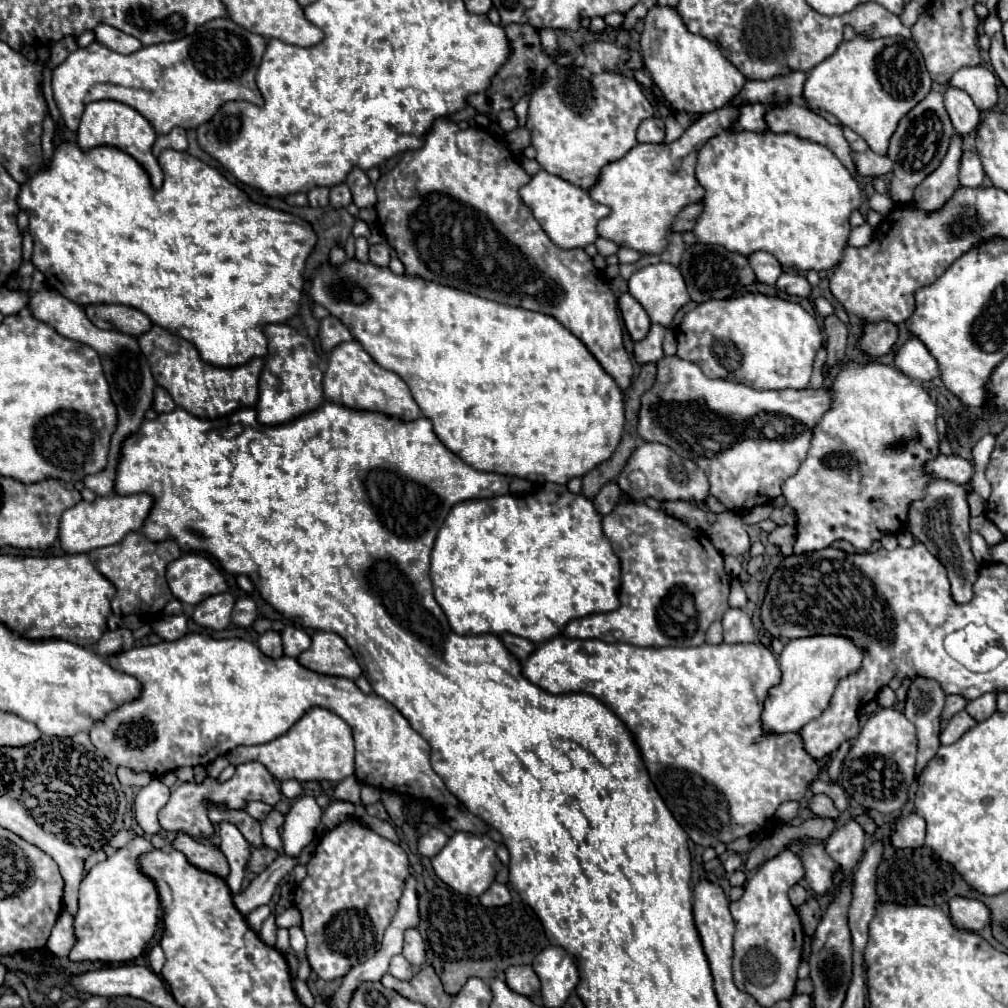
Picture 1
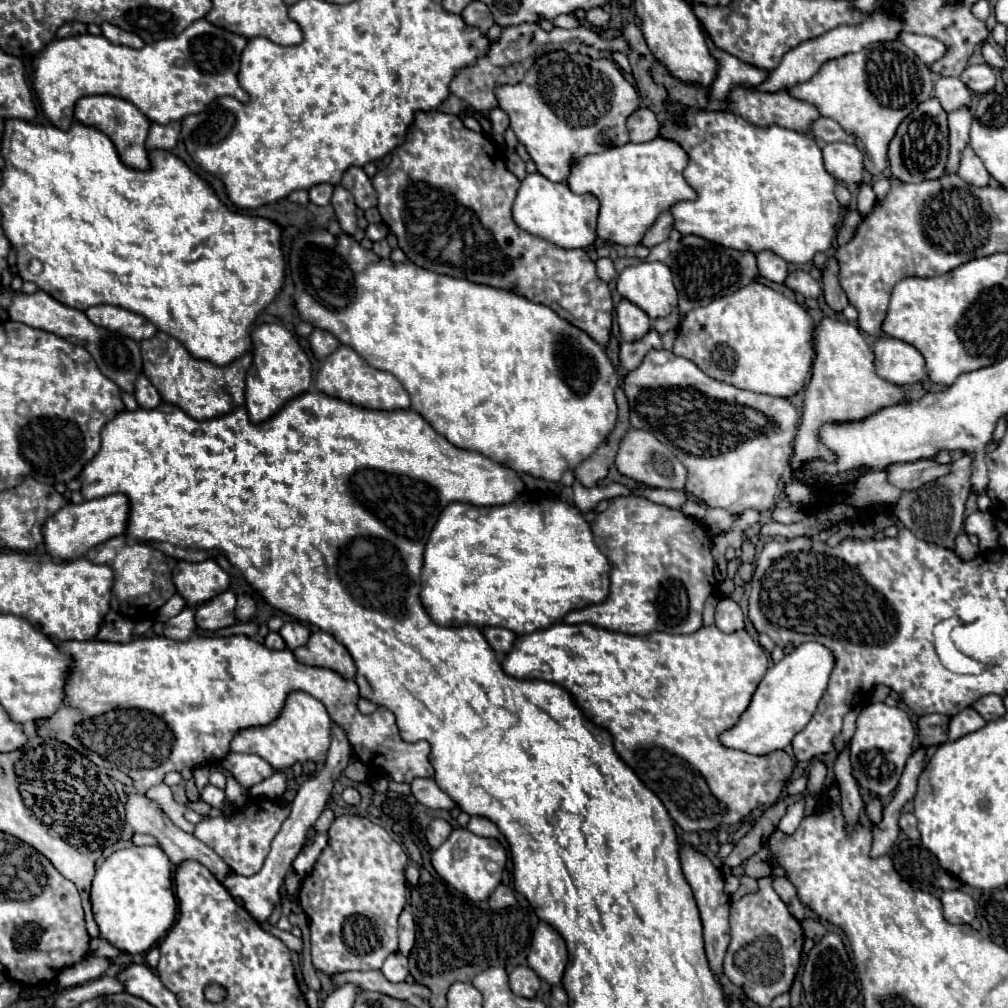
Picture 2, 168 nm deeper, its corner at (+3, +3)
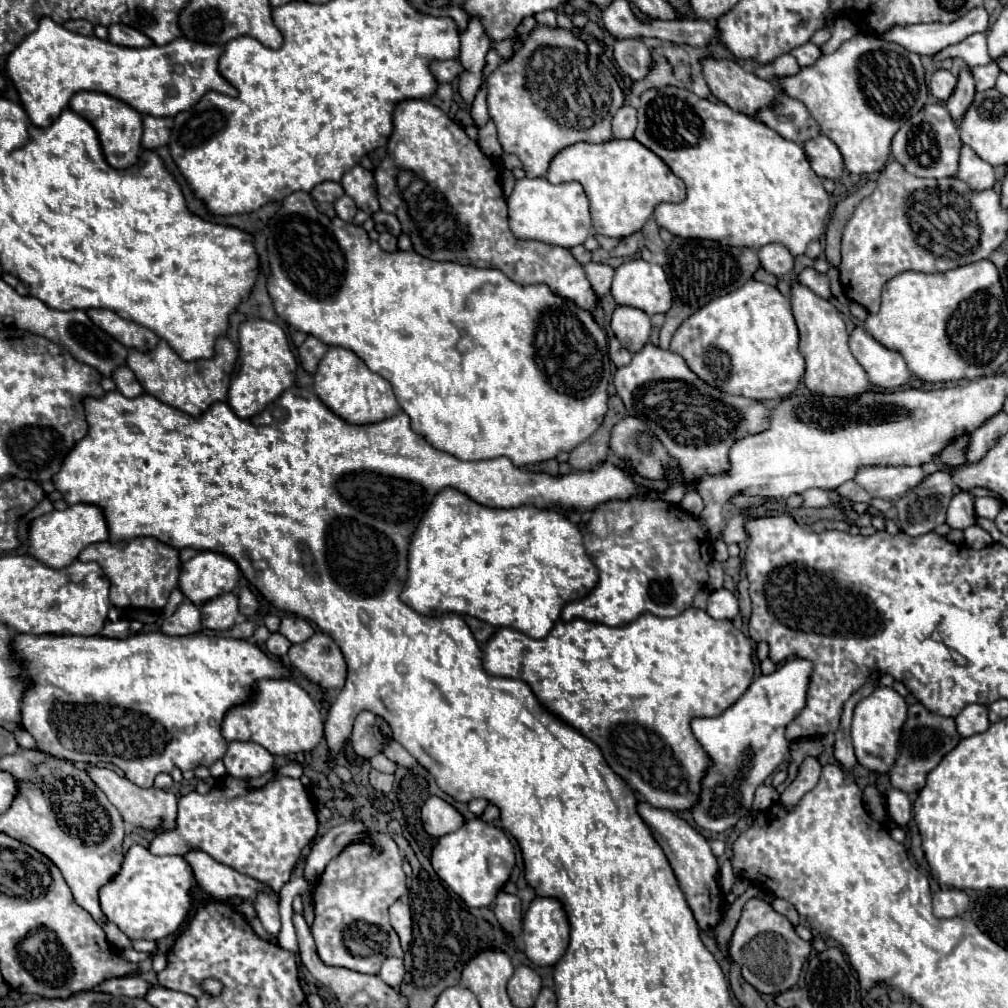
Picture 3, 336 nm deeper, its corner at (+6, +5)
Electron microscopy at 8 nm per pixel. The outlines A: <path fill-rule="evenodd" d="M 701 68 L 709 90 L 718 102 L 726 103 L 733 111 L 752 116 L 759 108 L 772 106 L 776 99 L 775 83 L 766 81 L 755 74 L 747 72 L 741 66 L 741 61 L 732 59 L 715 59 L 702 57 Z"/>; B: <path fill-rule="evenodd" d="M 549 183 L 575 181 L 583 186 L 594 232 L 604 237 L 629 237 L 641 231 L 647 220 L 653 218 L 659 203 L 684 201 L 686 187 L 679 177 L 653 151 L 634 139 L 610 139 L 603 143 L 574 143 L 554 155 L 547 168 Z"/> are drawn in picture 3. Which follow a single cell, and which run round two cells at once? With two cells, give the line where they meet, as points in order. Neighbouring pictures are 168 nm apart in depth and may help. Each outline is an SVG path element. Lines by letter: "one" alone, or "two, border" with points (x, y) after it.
A: one
B: one

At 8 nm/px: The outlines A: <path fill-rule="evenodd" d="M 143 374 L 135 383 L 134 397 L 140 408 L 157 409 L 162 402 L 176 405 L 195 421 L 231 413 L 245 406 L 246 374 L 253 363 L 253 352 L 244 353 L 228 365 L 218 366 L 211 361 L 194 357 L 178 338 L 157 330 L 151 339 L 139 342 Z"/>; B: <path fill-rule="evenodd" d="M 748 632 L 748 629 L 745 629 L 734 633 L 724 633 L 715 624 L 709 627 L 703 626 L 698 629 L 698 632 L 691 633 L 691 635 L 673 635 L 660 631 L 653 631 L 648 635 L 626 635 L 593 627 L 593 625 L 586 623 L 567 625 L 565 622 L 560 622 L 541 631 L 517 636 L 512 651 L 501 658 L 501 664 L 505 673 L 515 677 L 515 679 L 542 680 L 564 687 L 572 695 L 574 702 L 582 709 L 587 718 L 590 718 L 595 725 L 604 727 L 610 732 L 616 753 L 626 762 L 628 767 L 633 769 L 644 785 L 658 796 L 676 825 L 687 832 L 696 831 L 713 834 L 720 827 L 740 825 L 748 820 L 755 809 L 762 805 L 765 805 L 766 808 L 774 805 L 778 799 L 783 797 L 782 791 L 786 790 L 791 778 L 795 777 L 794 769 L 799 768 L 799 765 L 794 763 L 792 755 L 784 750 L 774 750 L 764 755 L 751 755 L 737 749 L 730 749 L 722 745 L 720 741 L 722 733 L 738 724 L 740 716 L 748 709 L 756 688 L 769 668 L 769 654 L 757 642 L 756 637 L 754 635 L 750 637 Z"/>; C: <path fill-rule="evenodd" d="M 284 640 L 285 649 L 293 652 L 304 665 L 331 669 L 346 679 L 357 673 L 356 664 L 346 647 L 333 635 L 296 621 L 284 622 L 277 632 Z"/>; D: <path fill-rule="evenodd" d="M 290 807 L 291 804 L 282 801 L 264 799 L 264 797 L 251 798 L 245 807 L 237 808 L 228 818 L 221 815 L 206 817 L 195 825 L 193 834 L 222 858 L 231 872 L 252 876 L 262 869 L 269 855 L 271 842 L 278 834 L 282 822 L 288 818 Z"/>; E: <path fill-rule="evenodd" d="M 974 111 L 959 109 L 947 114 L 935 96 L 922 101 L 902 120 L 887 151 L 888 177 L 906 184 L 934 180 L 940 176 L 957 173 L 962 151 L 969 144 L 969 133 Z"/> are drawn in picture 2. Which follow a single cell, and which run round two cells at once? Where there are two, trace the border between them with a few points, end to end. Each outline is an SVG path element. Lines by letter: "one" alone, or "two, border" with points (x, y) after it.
A: two, border (143, 374), (159, 392), (163, 401)
B: one
C: two, border (312, 630), (307, 641), (292, 651)
D: one
E: two, border (947, 114), (948, 151), (943, 175)

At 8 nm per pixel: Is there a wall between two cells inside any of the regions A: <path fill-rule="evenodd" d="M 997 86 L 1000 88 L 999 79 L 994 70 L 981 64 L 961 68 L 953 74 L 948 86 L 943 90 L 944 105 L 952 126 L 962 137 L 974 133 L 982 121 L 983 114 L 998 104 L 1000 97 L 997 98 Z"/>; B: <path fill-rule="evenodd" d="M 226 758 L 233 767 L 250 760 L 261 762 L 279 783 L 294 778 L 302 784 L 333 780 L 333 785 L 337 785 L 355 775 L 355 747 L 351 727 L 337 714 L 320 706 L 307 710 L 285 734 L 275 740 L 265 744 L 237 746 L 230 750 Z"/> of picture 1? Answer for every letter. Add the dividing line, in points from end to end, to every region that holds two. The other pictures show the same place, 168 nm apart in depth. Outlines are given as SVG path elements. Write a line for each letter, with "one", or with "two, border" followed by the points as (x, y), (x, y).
A: two, border (948, 85), (950, 84), (962, 89), (974, 104), (984, 112)
B: one

